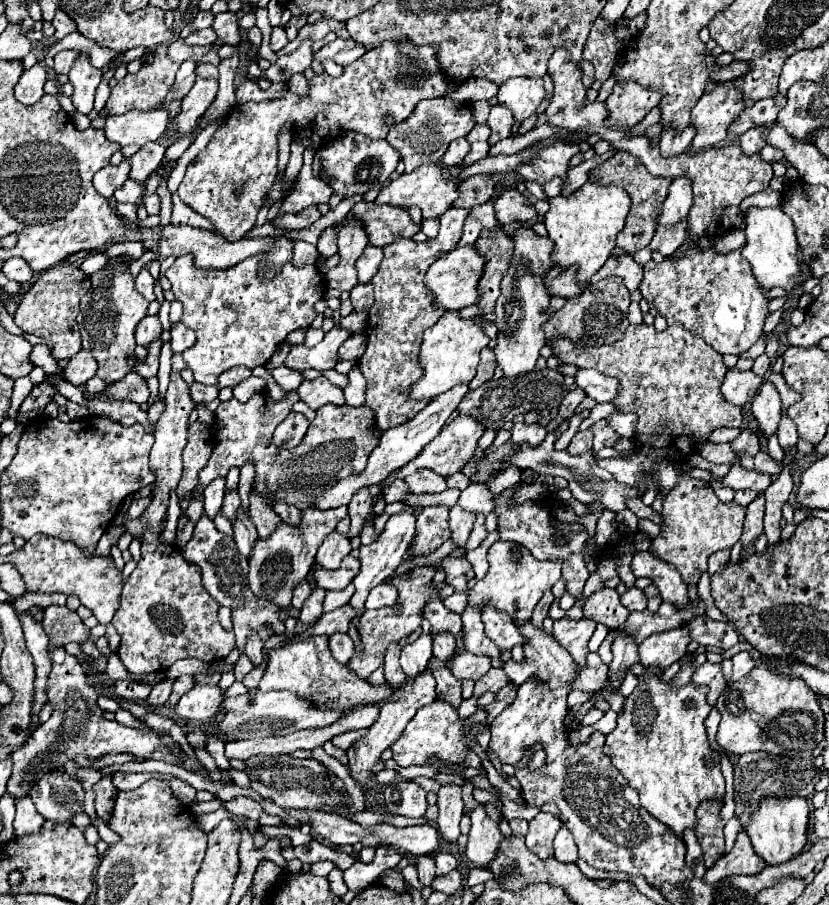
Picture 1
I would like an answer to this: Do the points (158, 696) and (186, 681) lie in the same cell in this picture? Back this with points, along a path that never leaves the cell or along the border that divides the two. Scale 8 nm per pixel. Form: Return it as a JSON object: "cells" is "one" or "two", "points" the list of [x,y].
{"cells":"two","points":[[167,703],[168,698],[172,693],[171,687],[174,683],[174,679]]}

